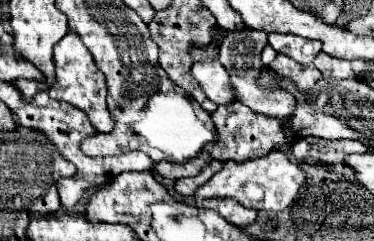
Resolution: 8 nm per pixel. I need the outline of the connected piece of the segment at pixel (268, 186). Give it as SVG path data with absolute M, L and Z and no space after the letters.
M273 150L261 158L253 158L247 162L225 162L225 166L205 182L197 192L195 198L233 198L239 204L253 208L253 210L285 210L299 194L301 186L305 184L305 172L301 172L299 164L289 158L289 154L281 150Z

